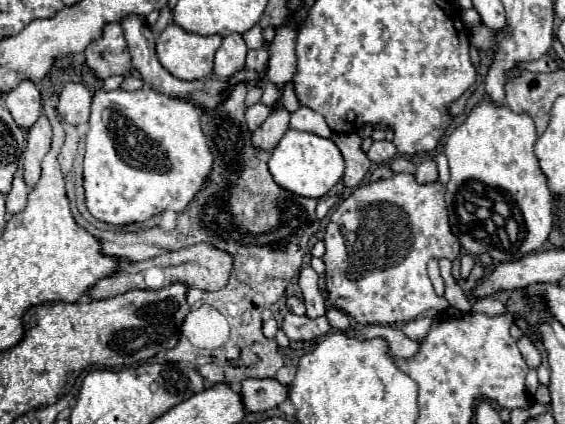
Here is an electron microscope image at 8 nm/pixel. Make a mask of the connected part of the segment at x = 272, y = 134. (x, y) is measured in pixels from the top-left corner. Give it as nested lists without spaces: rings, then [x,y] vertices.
[[[273,109],[271,115],[267,117],[267,121],[257,131],[253,131],[253,135],[251,135],[253,147],[263,149],[263,151],[273,151],[287,129],[289,129],[287,109]]]

